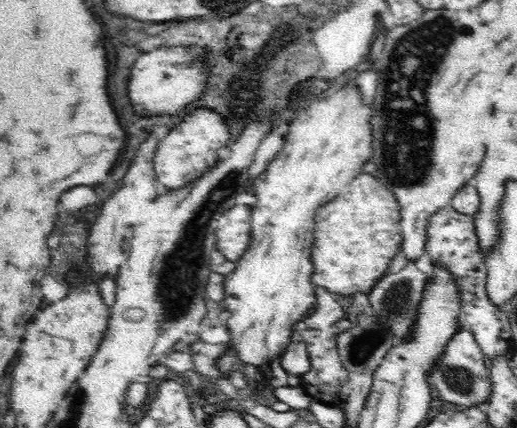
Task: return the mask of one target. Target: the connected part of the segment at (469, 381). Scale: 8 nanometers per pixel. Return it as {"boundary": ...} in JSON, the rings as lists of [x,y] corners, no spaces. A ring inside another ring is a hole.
{"boundary":[[[462,325],[448,340],[442,357],[428,376],[428,382],[435,386],[439,396],[447,402],[463,403],[463,405],[479,402],[487,404],[489,402],[491,395],[487,360],[472,333]]]}

